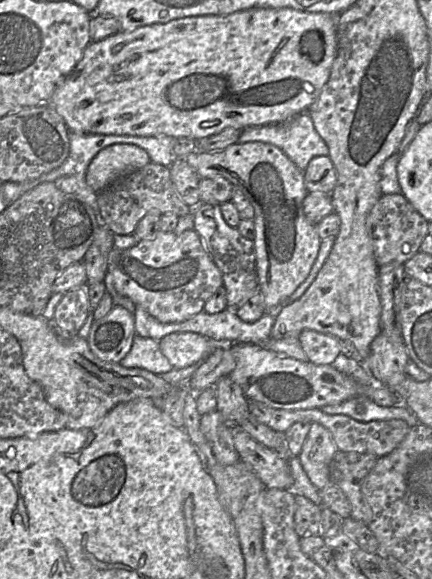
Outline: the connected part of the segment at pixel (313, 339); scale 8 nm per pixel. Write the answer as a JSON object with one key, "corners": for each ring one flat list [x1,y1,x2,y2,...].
{"corners":[[306,329,298,339,309,361,316,365,332,365,341,353,342,340,336,337]]}

